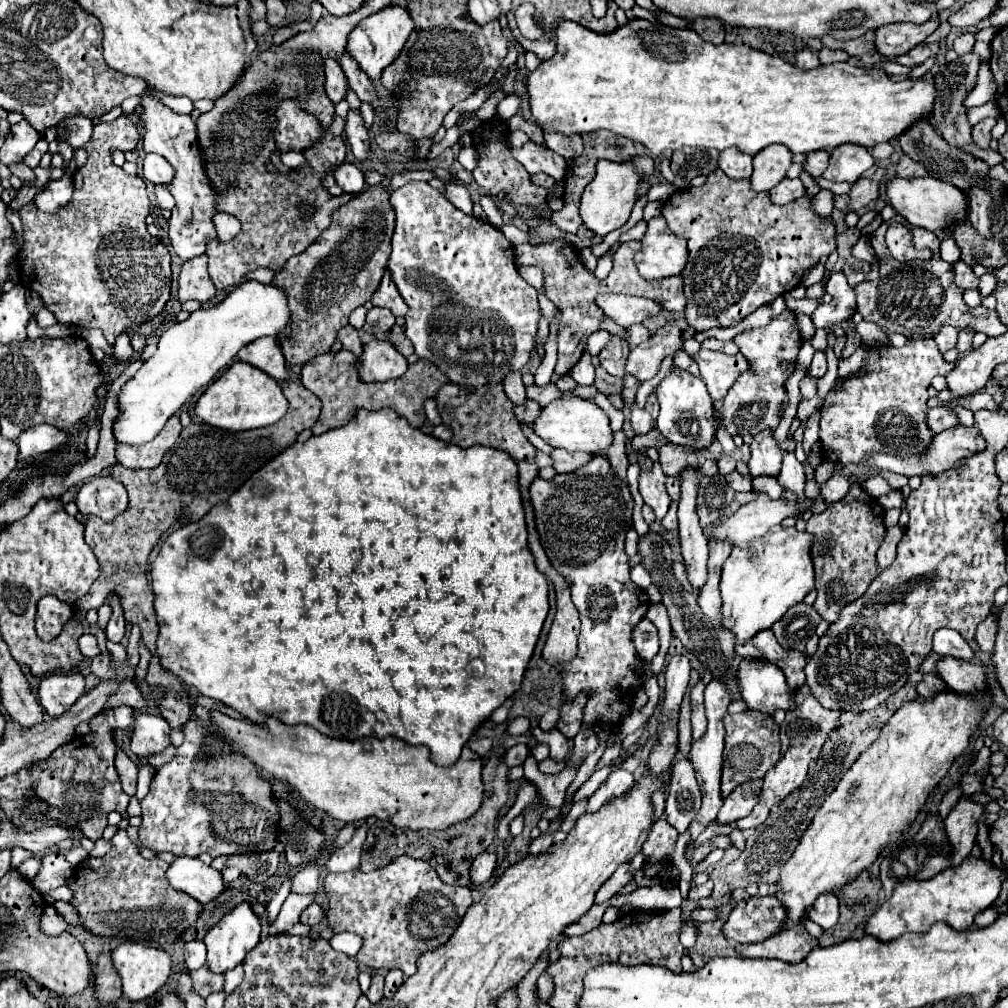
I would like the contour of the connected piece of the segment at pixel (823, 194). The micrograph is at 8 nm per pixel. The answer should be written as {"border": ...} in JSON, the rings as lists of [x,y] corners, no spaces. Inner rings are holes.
{"border":[[[822,189],[814,199],[812,199],[812,211],[818,215],[818,217],[822,217],[822,219],[826,219],[826,217],[830,217],[832,215],[832,191],[826,191],[826,189]]]}

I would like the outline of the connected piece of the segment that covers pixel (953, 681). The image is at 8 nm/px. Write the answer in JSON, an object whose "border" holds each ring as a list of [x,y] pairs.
{"border":[[[942,657],[936,663],[938,677],[958,693],[976,693],[986,685],[986,667],[956,657]]]}

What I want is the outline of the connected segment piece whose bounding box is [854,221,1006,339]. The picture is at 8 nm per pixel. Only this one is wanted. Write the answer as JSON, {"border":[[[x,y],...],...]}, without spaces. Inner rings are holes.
{"border":[[[884,221],[872,235],[870,235],[870,245],[878,257],[878,265],[880,265],[880,277],[878,281],[872,283],[860,283],[854,287],[856,291],[856,311],[864,317],[864,321],[872,321],[882,329],[888,331],[896,331],[902,333],[908,339],[926,339],[932,337],[934,333],[938,333],[938,329],[952,325],[956,329],[970,329],[974,333],[984,333],[988,337],[998,337],[1002,333],[1006,333],[1006,325],[1002,325],[1002,321],[998,321],[998,315],[988,315],[988,309],[984,307],[976,307],[970,309],[964,305],[962,301],[962,293],[964,289],[956,287],[952,277],[954,273],[950,271],[950,263],[940,259],[938,247],[940,247],[940,239],[920,227],[910,227],[912,237],[916,237],[916,245],[924,245],[924,249],[932,251],[932,259],[930,261],[922,261],[922,267],[908,267],[904,263],[898,263],[888,247],[884,245],[884,233],[888,229],[890,221]]]}

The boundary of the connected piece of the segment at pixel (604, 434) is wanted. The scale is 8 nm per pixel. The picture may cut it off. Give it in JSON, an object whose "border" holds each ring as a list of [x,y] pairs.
{"border":[[[560,397],[542,407],[540,415],[534,419],[534,433],[542,437],[550,447],[560,447],[572,453],[604,453],[612,443],[608,415],[594,401],[586,401],[580,397]]]}

